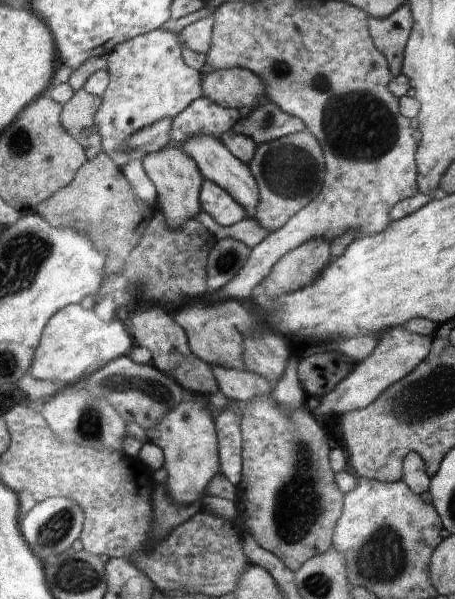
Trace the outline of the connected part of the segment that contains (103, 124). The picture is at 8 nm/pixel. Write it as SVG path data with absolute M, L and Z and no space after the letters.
M153 30L151 33L123 42L113 53L107 56L112 80L95 119L102 137L104 151L121 167L130 164L137 158L143 159L145 157L143 154L135 154L131 148L126 148L131 137L137 132L155 125L162 119L175 119L187 109L191 102L204 96L201 71L191 68L186 62L184 46L182 34Z

